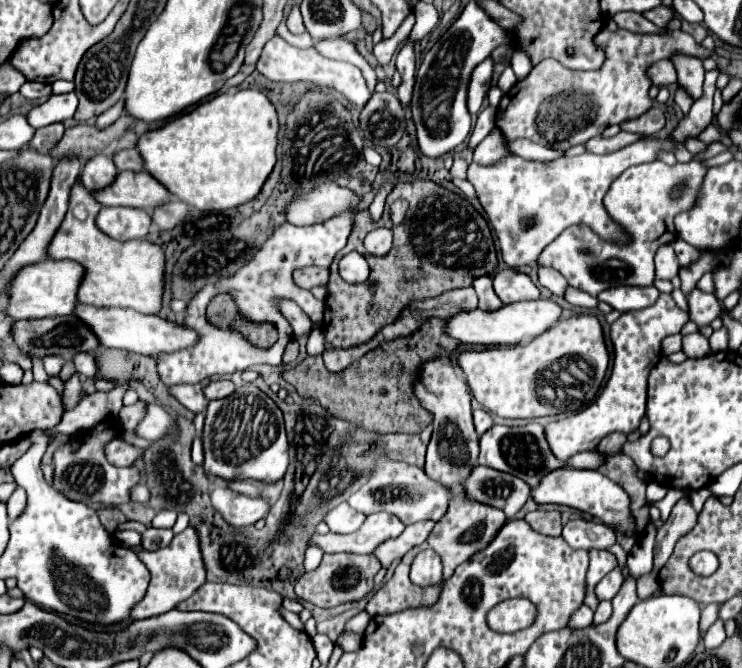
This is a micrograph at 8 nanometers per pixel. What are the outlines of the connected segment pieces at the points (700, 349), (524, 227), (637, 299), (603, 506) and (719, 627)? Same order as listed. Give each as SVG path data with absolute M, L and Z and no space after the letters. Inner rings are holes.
M694 332L682 338L682 352L688 358L702 358L710 354L710 346L708 346L708 340L700 332Z
M638 140L604 156L586 152L582 156L558 158L552 162L528 162L520 156L510 156L494 166L472 162L468 168L468 182L476 188L478 200L498 236L504 262L508 266L524 266L534 262L540 252L572 224L586 224L602 240L612 244L628 244L628 232L610 218L602 198L626 168L656 160L658 150L672 152L672 142Z
M654 286L646 288L610 288L600 292L598 300L610 304L614 310L620 312L634 312L652 306L658 300L660 292Z
M560 468L556 472L550 472L544 476L544 480L538 484L538 488L532 490L532 498L538 504L564 504L582 512L588 512L590 516L600 518L608 528L618 530L624 536L636 534L636 520L630 510L630 498L620 488L620 484L614 484L598 470L576 470L576 468Z
M716 620L716 622L708 628L708 632L706 632L706 636L704 636L704 644L706 644L706 648L716 648L716 646L720 646L724 640L726 640L724 622L722 622L722 620Z

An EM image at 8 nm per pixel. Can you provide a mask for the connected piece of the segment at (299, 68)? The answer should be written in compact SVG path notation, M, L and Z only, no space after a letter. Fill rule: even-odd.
M278 34L274 38L270 38L268 44L264 44L262 56L258 60L258 72L262 76L266 76L268 80L274 80L274 82L312 82L316 86L332 88L332 90L340 92L350 104L354 104L358 108L362 108L364 100L368 100L372 96L360 68L356 68L356 66L352 66L348 62L328 60L328 58L320 56L314 48L306 48L306 50L294 48L292 44L288 44Z

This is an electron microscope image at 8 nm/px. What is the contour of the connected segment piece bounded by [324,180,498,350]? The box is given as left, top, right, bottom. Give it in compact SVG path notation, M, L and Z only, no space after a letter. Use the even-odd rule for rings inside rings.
M416 180L416 182L396 184L396 188L386 198L386 210L384 210L384 216L380 222L372 222L370 216L356 216L348 244L344 246L344 254L348 254L352 250L360 252L368 260L368 264L372 268L372 274L370 274L372 280L368 280L364 284L356 284L356 286L346 284L346 282L342 282L342 278L338 274L340 260L336 258L332 262L330 282L328 282L328 298L326 298L326 310L324 310L324 334L326 334L326 348L328 350L330 348L352 348L352 346L364 344L366 340L372 340L384 326L396 322L402 316L402 310L406 310L412 302L434 298L434 296L440 296L442 292L454 290L454 288L472 286L472 282L478 276L490 276L498 268L494 240L492 240L488 222L482 218L482 214L466 198L434 184L432 180ZM398 198L408 200L408 212L406 212L404 222L400 226L392 228L388 210L392 206L392 202ZM378 226L388 226L394 230L394 246L392 246L390 254L386 254L382 258L368 254L362 244L364 236Z

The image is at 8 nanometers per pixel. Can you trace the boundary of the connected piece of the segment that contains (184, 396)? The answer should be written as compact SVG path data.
M178 384L178 386L172 386L170 392L172 392L172 396L176 396L180 400L180 404L184 404L194 414L206 412L208 398L204 396L202 384Z

